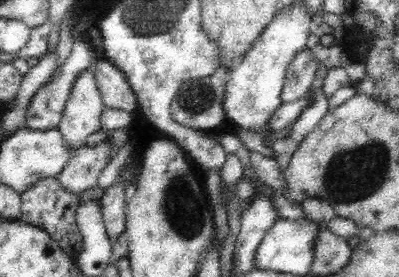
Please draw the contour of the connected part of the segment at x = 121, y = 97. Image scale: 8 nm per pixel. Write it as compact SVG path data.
M106 58L97 59L94 65L95 80L97 80L104 107L134 112L138 103L125 74Z

